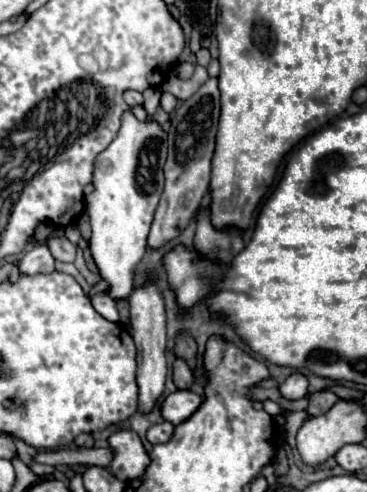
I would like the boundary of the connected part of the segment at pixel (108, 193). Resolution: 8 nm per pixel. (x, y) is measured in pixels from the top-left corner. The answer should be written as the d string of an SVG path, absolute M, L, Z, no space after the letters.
M126 111L118 137L104 153L100 153L100 157L96 157L92 181L96 189L92 195L86 195L84 205L92 225L90 251L100 277L108 283L106 295L110 299L128 299L134 291L136 265L144 257L146 235L164 187L162 167L166 161L166 149L166 131L162 131L158 123L154 123L152 119L148 119L146 123L138 123L136 117Z

